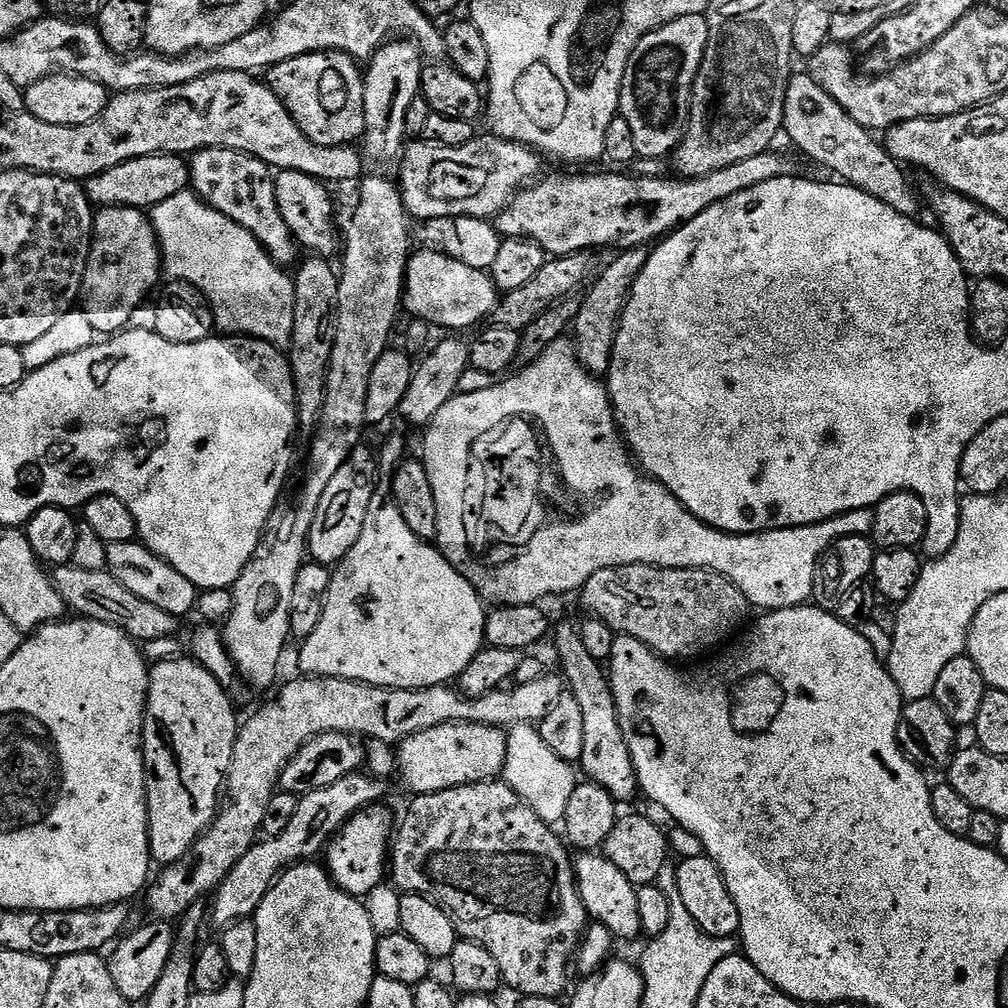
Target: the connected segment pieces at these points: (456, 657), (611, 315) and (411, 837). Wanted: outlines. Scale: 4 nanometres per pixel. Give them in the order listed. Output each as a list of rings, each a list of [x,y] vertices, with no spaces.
[[[377,483],[376,493],[370,502],[370,510],[366,514],[366,526],[362,530],[362,538],[354,542],[354,550],[346,554],[346,558],[335,565],[332,582],[328,591],[328,601],[324,603],[322,622],[314,629],[314,634],[307,636],[299,645],[300,668],[304,676],[329,676],[343,680],[357,680],[363,684],[373,684],[383,688],[433,688],[439,684],[451,685],[470,666],[470,662],[485,647],[484,622],[486,604],[471,580],[456,565],[448,561],[448,557],[435,543],[423,540],[406,526],[406,518],[402,518],[402,510],[396,505],[391,487],[387,483]]]
[[[641,246],[626,248],[615,254],[617,256],[605,268],[603,265],[599,269],[590,287],[583,293],[574,325],[574,333],[576,332],[574,347],[577,355],[584,367],[593,374],[607,373],[612,361],[616,331],[620,329],[620,315],[624,312],[625,304],[628,303],[628,296],[632,293],[632,287],[638,274],[642,274],[646,266],[650,252],[647,247]]]
[[[503,779],[483,780],[477,784],[458,786],[441,792],[426,792],[415,797],[416,800],[408,808],[400,828],[395,829],[394,843],[390,848],[390,876],[395,887],[401,893],[418,892],[428,894],[433,892],[435,899],[447,908],[454,917],[457,925],[468,927],[467,935],[487,944],[490,954],[500,967],[500,974],[505,985],[517,988],[524,996],[554,996],[563,997],[568,988],[568,971],[574,968],[578,949],[584,939],[585,931],[590,924],[588,908],[580,897],[580,890],[576,887],[576,870],[573,857],[568,857],[570,848],[563,839],[555,836],[553,829],[540,817],[530,805],[520,799],[520,795]]]

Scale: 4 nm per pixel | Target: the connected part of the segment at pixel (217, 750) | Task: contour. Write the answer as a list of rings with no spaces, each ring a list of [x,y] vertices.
[[[187,659],[164,660],[161,664],[153,663],[150,668],[144,729],[144,767],[148,773],[148,848],[152,851],[153,861],[160,866],[170,865],[188,855],[193,842],[216,819],[222,789],[232,768],[238,731],[236,708],[224,689],[225,685],[201,666],[199,660]]]

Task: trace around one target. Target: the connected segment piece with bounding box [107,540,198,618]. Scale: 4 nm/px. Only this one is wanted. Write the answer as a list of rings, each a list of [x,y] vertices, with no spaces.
[[[136,540],[118,542],[108,545],[107,571],[126,586],[138,598],[146,598],[146,602],[154,602],[154,606],[166,610],[181,618],[187,617],[187,612],[195,613],[198,608],[198,589],[194,581],[167,564],[158,554],[154,554],[146,545]]]

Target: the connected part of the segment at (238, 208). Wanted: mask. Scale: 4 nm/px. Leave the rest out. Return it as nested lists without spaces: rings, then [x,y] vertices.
[[[204,148],[190,160],[190,184],[204,203],[241,224],[281,266],[295,265],[297,237],[288,227],[276,193],[276,176],[265,160],[233,148]]]

